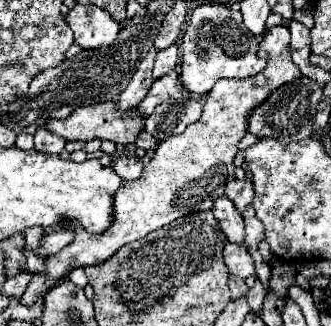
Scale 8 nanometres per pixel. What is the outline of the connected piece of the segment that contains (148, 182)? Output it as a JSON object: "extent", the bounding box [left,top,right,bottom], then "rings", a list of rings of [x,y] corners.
{"extent":[21,25,301,305],"rings":[[[285,25],[267,29],[259,47],[259,57],[267,59],[267,67],[261,73],[241,81],[217,81],[207,95],[201,119],[189,125],[185,133],[165,139],[155,149],[153,159],[143,167],[141,177],[121,185],[121,189],[115,193],[115,221],[109,231],[93,234],[88,233],[78,222],[68,223],[75,231],[75,241],[57,255],[45,259],[45,273],[33,275],[33,283],[27,287],[21,299],[25,305],[31,305],[35,295],[45,295],[51,287],[55,287],[55,283],[65,277],[71,267],[101,263],[131,241],[137,241],[183,215],[213,207],[213,201],[225,193],[225,185],[235,179],[233,157],[237,155],[237,143],[245,135],[249,113],[259,103],[263,103],[271,91],[301,77],[299,67],[289,55],[289,29]]]}

